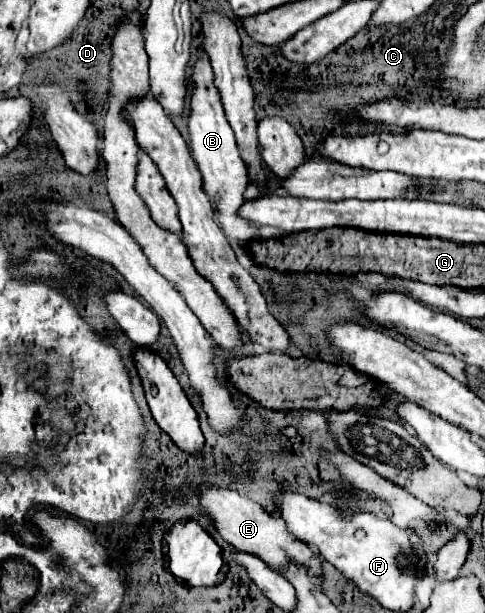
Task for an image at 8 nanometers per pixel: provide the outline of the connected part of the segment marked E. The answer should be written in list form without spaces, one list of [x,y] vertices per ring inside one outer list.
[[[202,487],[200,491],[202,491],[202,495],[200,495],[202,509],[206,509],[212,515],[218,533],[228,543],[232,543],[238,551],[254,553],[256,557],[260,557],[266,565],[270,565],[276,571],[284,569],[288,563],[296,561],[298,565],[306,567],[310,577],[322,575],[320,557],[304,541],[300,541],[286,529],[286,523],[282,521],[282,517],[266,513],[258,503],[254,503],[248,497],[242,497],[238,491],[230,491],[224,487]]]

